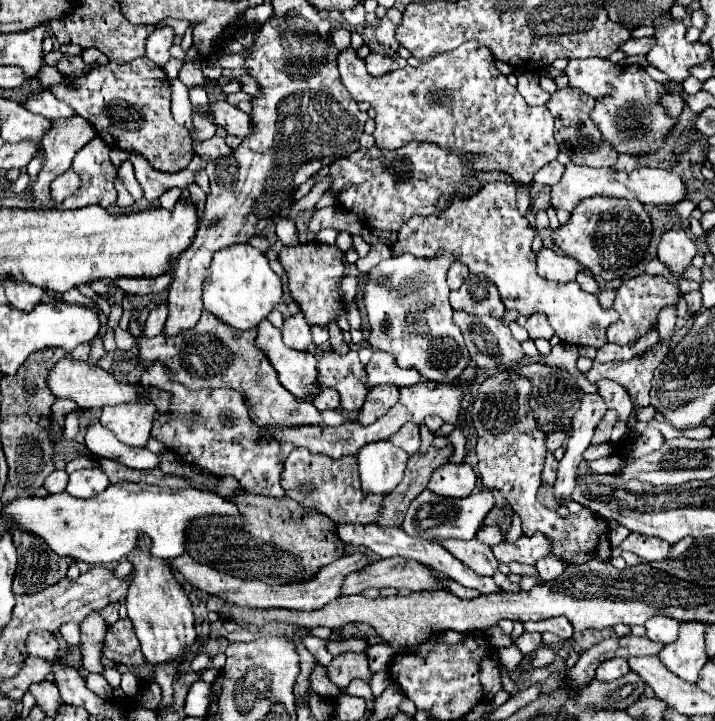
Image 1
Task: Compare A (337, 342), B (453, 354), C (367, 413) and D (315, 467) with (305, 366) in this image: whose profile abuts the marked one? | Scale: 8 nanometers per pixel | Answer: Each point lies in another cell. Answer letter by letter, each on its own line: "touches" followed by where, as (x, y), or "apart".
A: apart
B: apart
C: apart
D: apart

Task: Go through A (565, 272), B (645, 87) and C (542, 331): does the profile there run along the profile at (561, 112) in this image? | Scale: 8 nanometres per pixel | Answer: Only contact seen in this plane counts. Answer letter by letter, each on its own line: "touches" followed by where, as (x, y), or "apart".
A: apart
B: touches (599, 130)
C: apart

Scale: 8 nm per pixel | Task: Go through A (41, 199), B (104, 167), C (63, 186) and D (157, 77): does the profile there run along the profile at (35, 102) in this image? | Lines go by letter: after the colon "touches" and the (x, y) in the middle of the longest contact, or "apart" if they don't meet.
A: touches (62, 118)
B: apart
C: apart
D: touches (60, 100)

